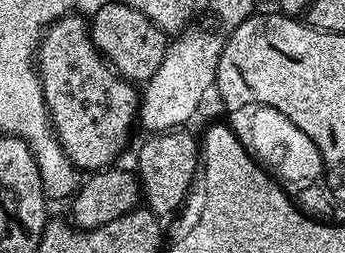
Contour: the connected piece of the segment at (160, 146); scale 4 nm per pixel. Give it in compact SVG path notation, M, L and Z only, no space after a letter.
M178 127L173 131L162 131L154 137L151 141L146 141L142 145L142 150L138 153L138 169L137 174L141 177L144 188L145 198L148 202L149 208L155 214L163 215L162 213L173 214L175 211L183 208L184 202L190 196L190 190L200 173L200 141L199 138L194 138L192 134L185 133L187 130Z

